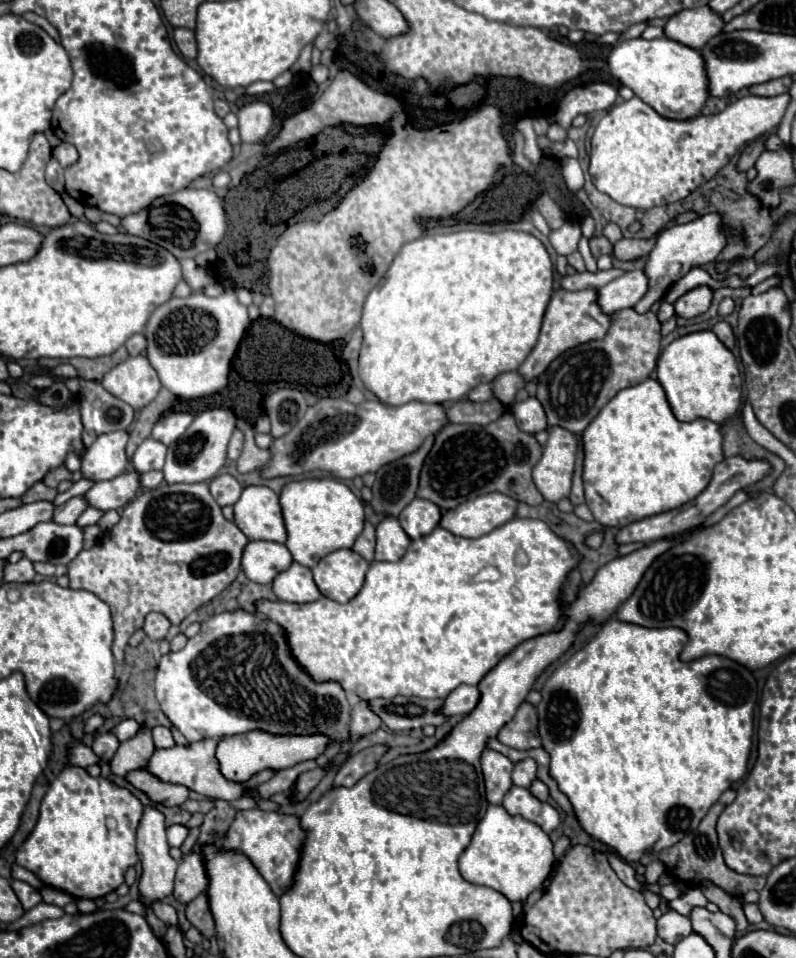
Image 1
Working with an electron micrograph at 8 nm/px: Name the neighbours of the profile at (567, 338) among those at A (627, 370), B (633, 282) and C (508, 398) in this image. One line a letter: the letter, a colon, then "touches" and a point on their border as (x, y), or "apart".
A: touches (576, 346)
B: touches (600, 306)
C: touches (521, 376)

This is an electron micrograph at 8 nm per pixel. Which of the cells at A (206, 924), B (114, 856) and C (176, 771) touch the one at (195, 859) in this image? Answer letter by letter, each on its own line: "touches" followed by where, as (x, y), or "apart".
A: touches (195, 897)
B: apart
C: apart

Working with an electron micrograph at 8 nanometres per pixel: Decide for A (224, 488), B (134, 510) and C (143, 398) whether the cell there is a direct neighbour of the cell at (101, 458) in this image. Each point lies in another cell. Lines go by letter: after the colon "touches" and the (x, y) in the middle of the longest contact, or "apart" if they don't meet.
A: apart
B: apart
C: apart

